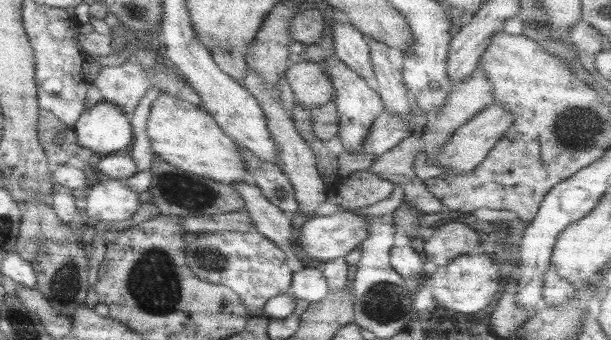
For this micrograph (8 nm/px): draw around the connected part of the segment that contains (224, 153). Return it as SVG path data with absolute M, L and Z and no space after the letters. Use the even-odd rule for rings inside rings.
M160 93L152 102L145 131L156 155L183 173L193 173L232 186L248 182L248 171L239 153L239 144L227 137L213 116L198 105Z

